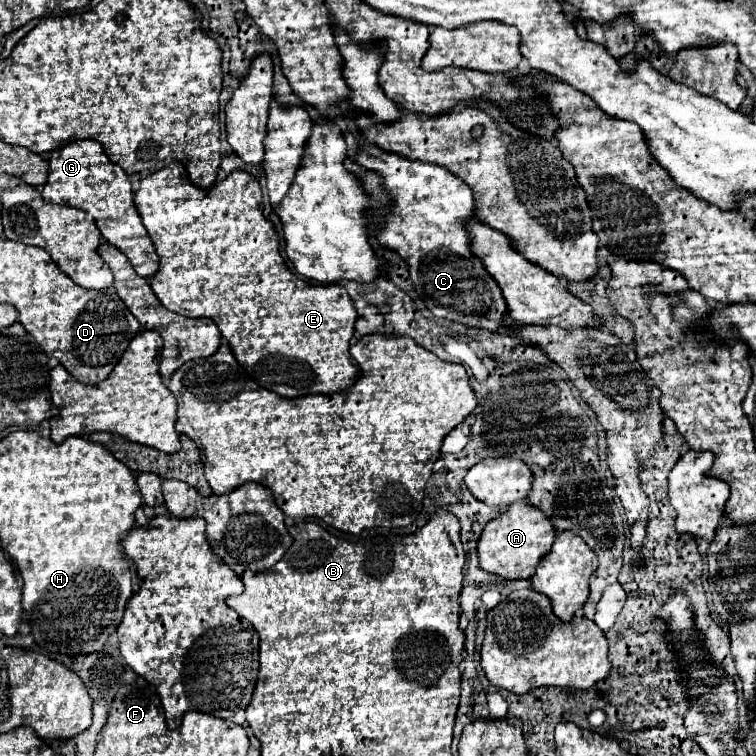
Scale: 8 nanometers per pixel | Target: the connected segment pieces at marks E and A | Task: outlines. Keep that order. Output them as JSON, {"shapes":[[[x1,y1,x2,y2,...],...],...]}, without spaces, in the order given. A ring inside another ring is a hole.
{"shapes":[[[173,161,167,167,163,167,161,171,145,177,139,185,139,191,135,193,135,207,137,207,137,211,143,219,143,225,149,233,153,245,155,245,157,255,159,255,159,269,149,279,149,285,155,291,161,305,167,307,169,311,175,311,175,313,185,315,185,317,209,317,209,319,213,319,215,325,219,327,219,331,223,333,223,337,229,341,229,347,231,347,235,359,247,369,247,373,261,387,265,387,269,391,275,391,283,397,301,397,301,395,311,395,311,393,333,393,333,391,349,389,357,379,355,377,357,369,355,369,353,359,349,355,349,345,351,345,349,341,354,336,355,319,357,319,357,311,353,307,353,301,351,301,347,289,341,287,341,285,315,285,315,283,309,283,307,279,301,279,301,277,293,275,287,269,287,265,285,265,285,261,283,261,283,257,279,255,279,249,277,249,277,233,275,233,273,225,263,217,261,203,263,203,261,187,259,187,257,179,253,175,249,175,247,171,233,171,231,175,227,175,227,179,213,185,211,189,195,187,189,181,187,171,179,161]],[[515,501,505,513,489,521,479,539,479,565,481,569,505,579,531,579,539,561,551,551,555,529,551,521,535,509,529,501]]]}

